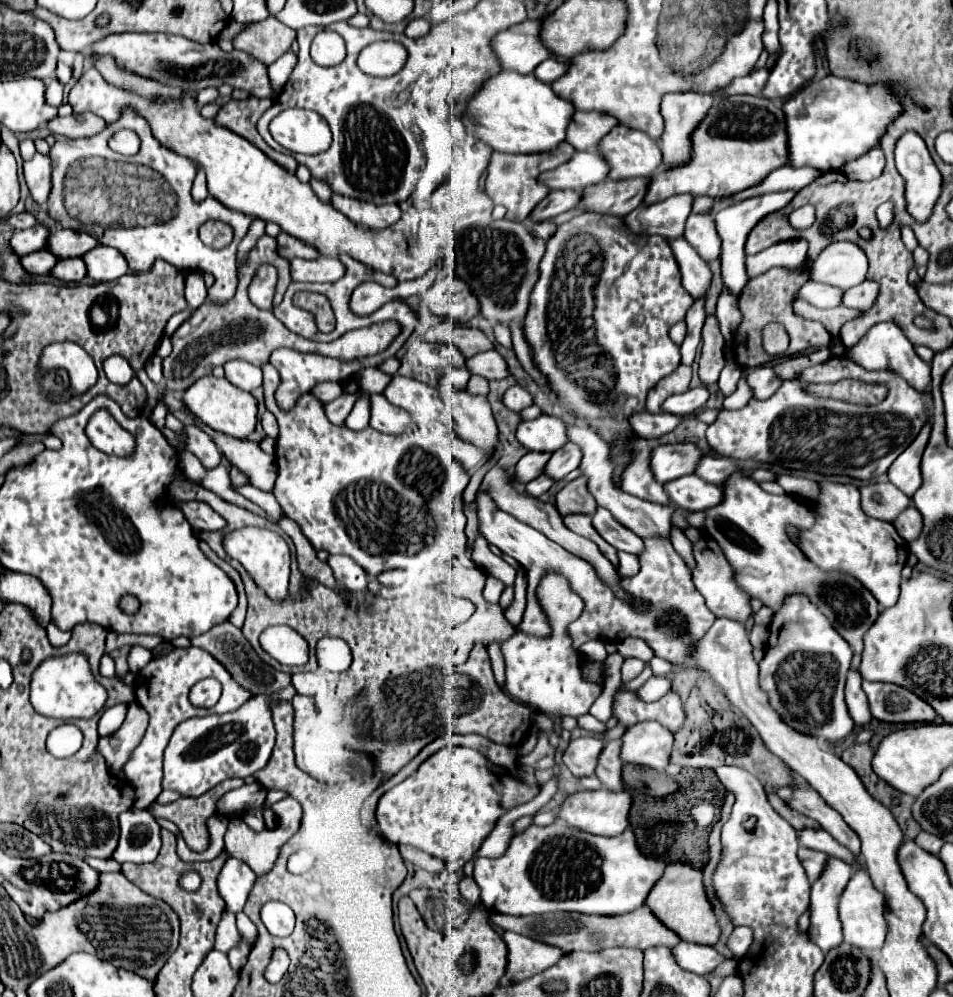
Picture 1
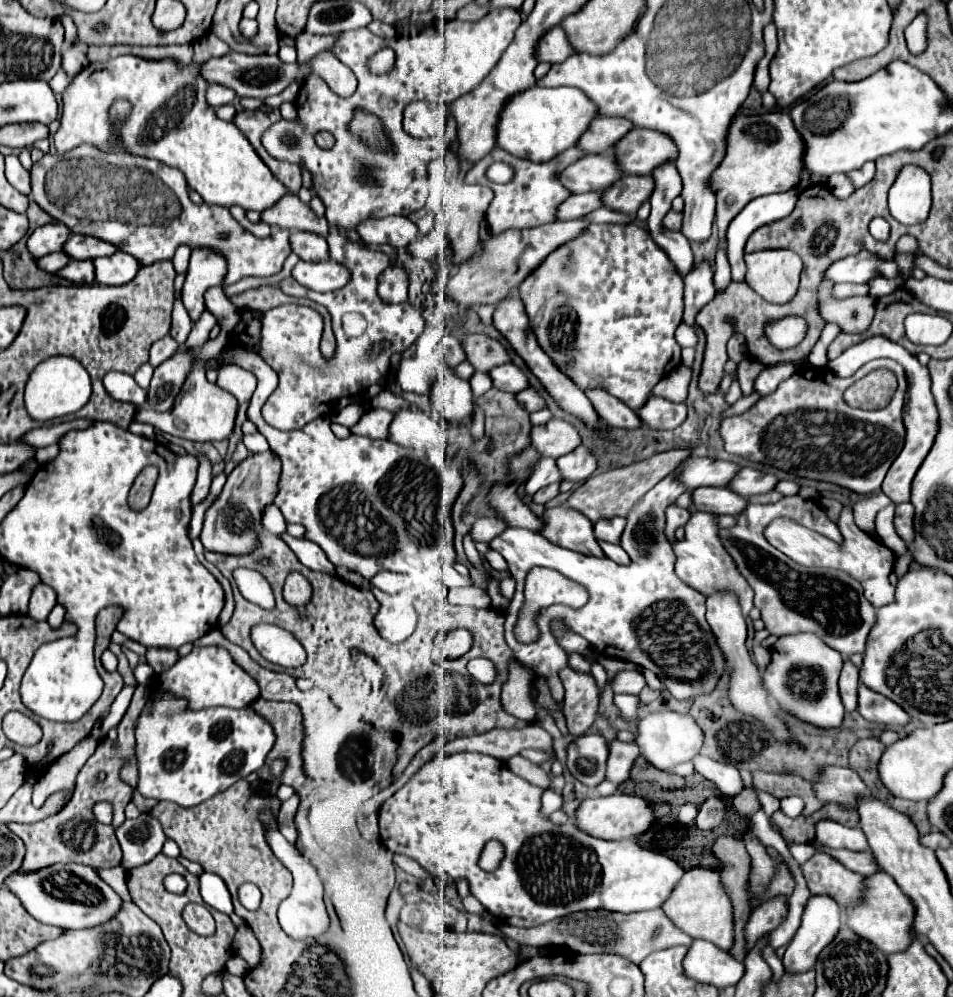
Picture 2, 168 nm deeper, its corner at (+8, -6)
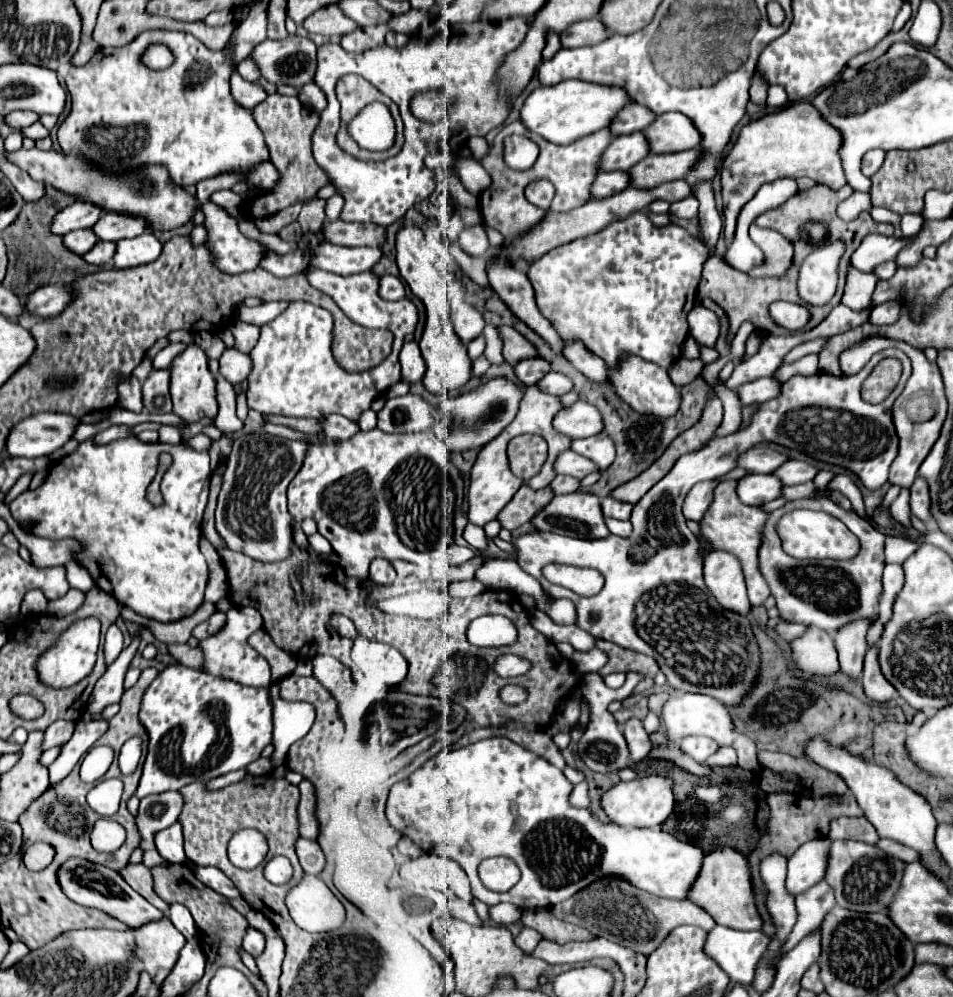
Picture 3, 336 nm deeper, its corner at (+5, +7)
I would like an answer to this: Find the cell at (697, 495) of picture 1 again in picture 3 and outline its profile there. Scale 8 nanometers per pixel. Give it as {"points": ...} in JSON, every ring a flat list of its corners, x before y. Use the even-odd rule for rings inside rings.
{"points":[[750,474,738,482,738,498,750,506,762,506,782,496,784,484,774,474]]}

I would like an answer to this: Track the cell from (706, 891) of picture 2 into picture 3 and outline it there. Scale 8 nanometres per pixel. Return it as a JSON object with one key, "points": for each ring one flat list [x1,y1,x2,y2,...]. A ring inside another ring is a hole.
{"points":[[720,848,720,850,710,852,704,858,702,872,696,878,688,898,696,902,698,906,702,906,704,910,708,910,712,918,722,926,728,926,734,930,760,930,762,928,762,916,758,914,758,908,756,908,746,856,734,848]]}

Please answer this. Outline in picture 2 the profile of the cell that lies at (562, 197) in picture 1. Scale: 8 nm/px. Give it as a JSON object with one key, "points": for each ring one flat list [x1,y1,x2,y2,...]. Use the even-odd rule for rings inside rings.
{"points":[[581,193,581,195,569,195,563,205,559,205,557,221,569,221,569,219,581,219,585,213,601,207,601,193]]}

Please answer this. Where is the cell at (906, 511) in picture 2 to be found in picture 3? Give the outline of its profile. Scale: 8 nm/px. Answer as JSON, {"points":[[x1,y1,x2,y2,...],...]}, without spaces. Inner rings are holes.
{"points":[[916,478,910,492,912,492,912,496,910,496,912,514,918,516,920,520,928,522,930,520,930,488,928,488,928,482,924,478]]}

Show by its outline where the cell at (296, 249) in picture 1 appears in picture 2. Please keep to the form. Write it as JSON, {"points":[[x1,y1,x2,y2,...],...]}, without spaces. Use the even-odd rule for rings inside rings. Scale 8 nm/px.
{"points":[[291,233,291,251,299,255,301,261,327,261,329,249,325,237,311,235,311,233]]}

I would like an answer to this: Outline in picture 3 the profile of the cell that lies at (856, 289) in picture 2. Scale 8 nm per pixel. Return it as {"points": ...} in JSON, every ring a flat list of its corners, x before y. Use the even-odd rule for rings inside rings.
{"points":[[890,260,890,262,884,262,884,264,880,264,880,266,874,270,874,274,880,274,878,278,880,278,880,280,886,280,886,278,892,278,896,270,898,270,898,264,896,264,896,260]]}

